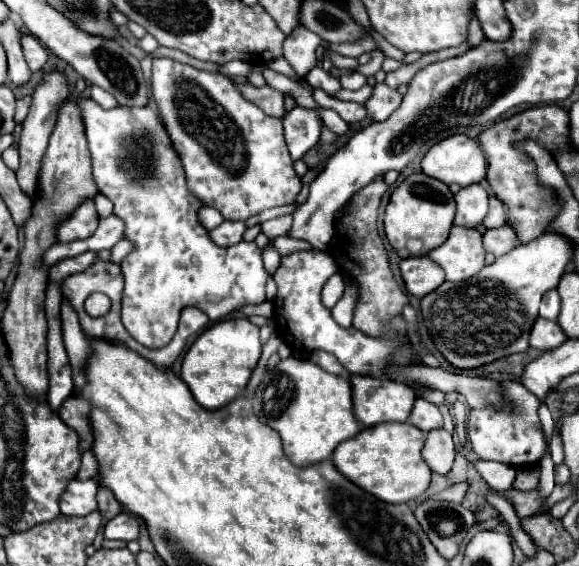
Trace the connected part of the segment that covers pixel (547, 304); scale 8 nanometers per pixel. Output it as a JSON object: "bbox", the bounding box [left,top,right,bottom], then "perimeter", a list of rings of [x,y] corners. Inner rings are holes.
{"bbox":[539,290,561,322],"perimeter":[[[549,290],[549,292],[543,296],[541,308],[539,308],[539,316],[541,316],[541,318],[547,318],[547,320],[551,320],[551,322],[557,322],[559,310],[561,310],[561,300],[559,300],[557,290]]]}

